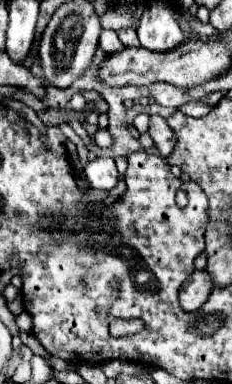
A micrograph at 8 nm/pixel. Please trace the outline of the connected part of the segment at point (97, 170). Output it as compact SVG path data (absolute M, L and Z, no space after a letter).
M105 157L93 159L85 167L85 175L87 175L87 181L89 181L89 185L93 189L105 189L105 191L109 191L117 183L115 161L113 159L105 159Z

